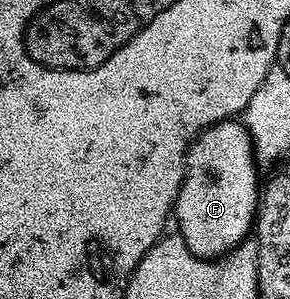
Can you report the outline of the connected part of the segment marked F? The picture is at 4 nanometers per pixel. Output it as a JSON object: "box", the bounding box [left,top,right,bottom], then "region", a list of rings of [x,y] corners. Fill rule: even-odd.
{"box":[176,122,259,259],"region":[[[244,122],[217,123],[201,132],[185,154],[185,180],[177,194],[176,230],[200,259],[220,259],[250,238],[259,206],[259,164]]]}

